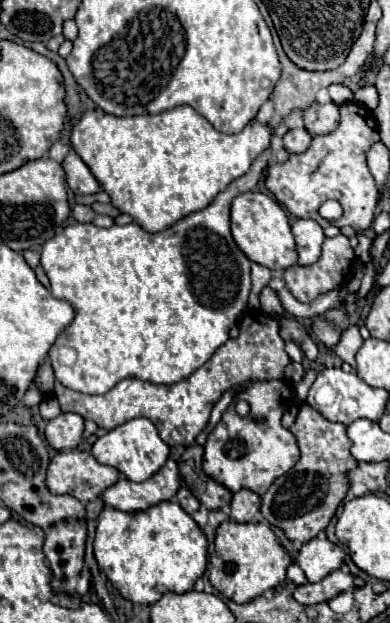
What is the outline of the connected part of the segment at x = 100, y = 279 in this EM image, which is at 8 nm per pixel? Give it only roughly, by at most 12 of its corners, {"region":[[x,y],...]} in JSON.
{"region":[[234,196],[44,244],[56,380],[176,384],[246,312]]}

